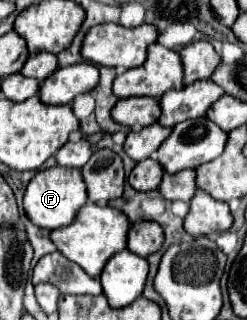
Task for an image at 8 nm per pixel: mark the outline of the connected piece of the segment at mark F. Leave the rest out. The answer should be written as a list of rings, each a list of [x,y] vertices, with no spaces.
[[[52,166],[46,170],[38,170],[30,180],[24,194],[24,212],[26,216],[40,228],[56,230],[70,224],[76,218],[76,212],[86,204],[86,184],[80,176],[78,168]]]

